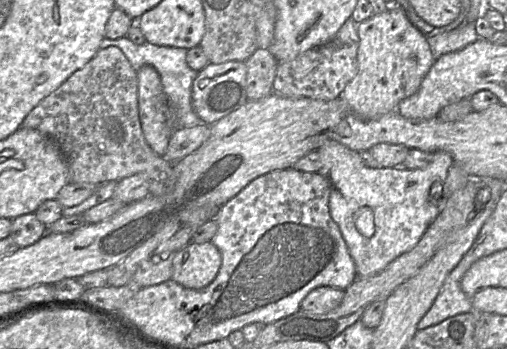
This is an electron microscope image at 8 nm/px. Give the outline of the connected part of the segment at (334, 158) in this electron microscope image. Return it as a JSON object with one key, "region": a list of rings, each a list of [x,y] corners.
{"region":[[[332,139],[325,141],[317,150],[322,156],[322,167],[318,171],[318,173],[321,174],[323,177],[325,177],[330,185],[330,198],[329,198],[330,215],[332,219],[334,220],[334,222],[338,225],[341,231],[341,234],[346,242],[346,245],[348,247],[349,253],[356,265],[357,278],[367,277],[367,276],[380,272],[397,257],[411,250],[420,241],[420,239],[423,237],[426,230],[430,226],[430,224],[436,219],[436,217],[439,215],[439,213],[443,210],[445,206],[445,198],[443,198],[437,204],[437,196],[433,196],[433,195],[435,194],[436,190],[438,195],[442,195],[444,193],[445,183],[446,183],[449,169],[454,164],[452,157],[447,152],[444,152],[444,151],[435,152],[433,156],[433,160],[426,168],[407,169],[404,166],[395,166],[395,167],[389,167],[389,168],[370,168],[365,165],[359,152],[351,150],[345,145]]]}

